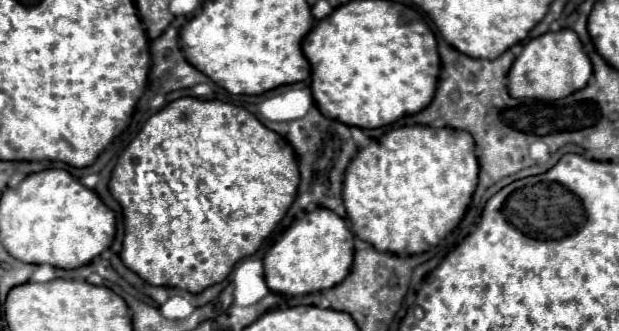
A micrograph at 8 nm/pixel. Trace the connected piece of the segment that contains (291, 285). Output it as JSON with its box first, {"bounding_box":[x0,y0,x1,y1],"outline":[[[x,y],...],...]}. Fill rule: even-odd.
{"bounding_box":[263,207,353,295],"outline":[[[317,207],[303,219],[295,221],[269,249],[263,259],[267,287],[285,295],[307,295],[329,289],[349,275],[353,251],[353,233],[349,231],[345,219],[331,209]]]}

